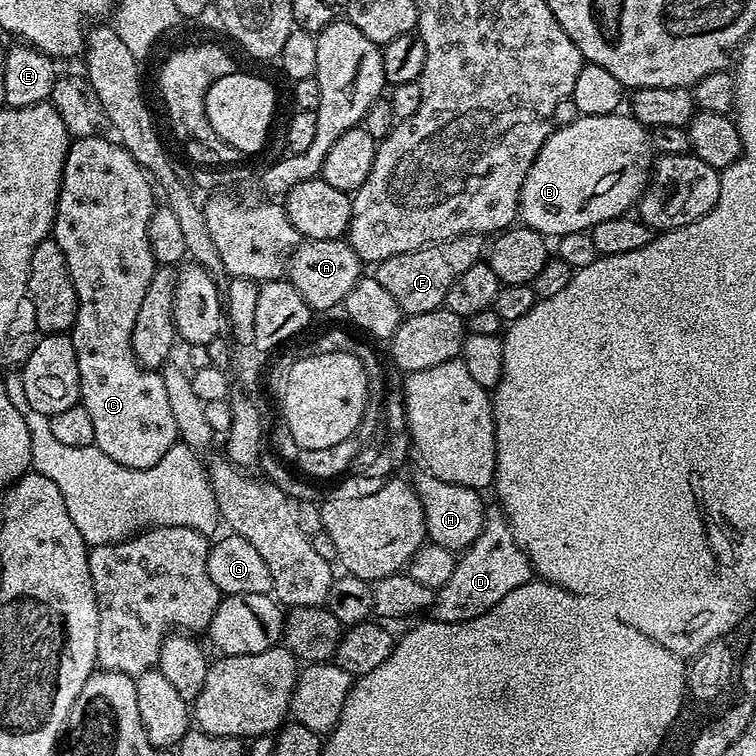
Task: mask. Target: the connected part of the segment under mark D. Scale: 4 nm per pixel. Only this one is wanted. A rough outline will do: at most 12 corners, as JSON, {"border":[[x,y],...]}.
{"border":[[492,526],[461,553],[431,619],[480,617],[506,598],[506,552]]}

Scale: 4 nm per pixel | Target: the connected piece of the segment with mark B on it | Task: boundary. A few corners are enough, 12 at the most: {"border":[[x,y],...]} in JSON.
{"border":[[631,114],[553,127],[518,216],[547,238],[631,213],[649,129]]}

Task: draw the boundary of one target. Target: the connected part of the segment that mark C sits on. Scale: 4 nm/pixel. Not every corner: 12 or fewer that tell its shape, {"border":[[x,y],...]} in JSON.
{"border":[[104,134],[69,143],[51,235],[94,444],[132,468],[178,442],[137,363],[158,267],[149,174]]}

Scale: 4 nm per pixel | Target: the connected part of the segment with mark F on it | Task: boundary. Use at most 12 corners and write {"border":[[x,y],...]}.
{"border":[[467,232],[394,254],[378,282],[413,316],[444,307],[450,286],[481,263]]}

